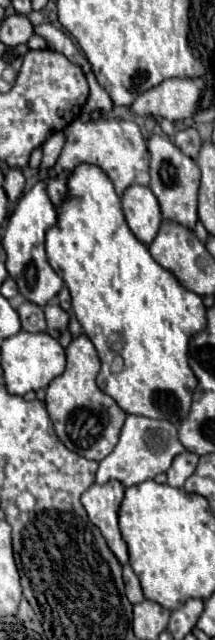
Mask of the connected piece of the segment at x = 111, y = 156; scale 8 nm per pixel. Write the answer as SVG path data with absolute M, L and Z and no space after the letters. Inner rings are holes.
M100 118L100 120L90 120L90 122L80 122L74 120L70 126L64 128L66 134L66 144L64 150L58 158L58 162L54 164L54 168L48 170L48 186L46 192L52 200L52 204L56 208L62 206L62 202L66 200L66 182L70 178L70 174L76 170L76 166L80 166L82 162L86 164L94 164L98 168L102 168L104 172L108 172L108 178L112 180L116 194L122 196L126 192L126 188L130 186L148 186L150 184L150 174L148 174L148 164L150 164L150 154L146 148L146 140L140 132L140 128L132 122L132 120L114 120L114 118Z

